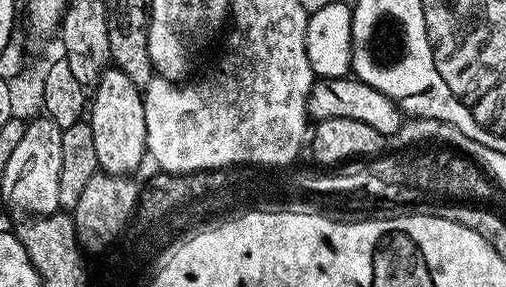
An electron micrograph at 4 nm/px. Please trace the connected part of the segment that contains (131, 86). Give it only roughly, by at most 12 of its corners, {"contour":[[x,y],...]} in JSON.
{"contour":[[112,66],[87,119],[98,169],[129,176],[146,163],[142,89]]}

